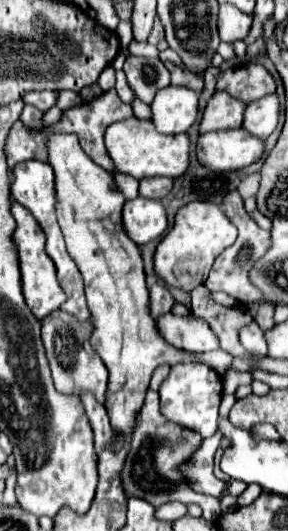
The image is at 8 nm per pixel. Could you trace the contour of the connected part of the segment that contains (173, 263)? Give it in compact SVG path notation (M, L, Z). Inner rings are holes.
M190 202L176 212L174 226L158 244L154 254L154 270L168 286L190 292L198 284L206 282L216 256L232 246L236 236L236 226L232 226L220 206L212 202Z

